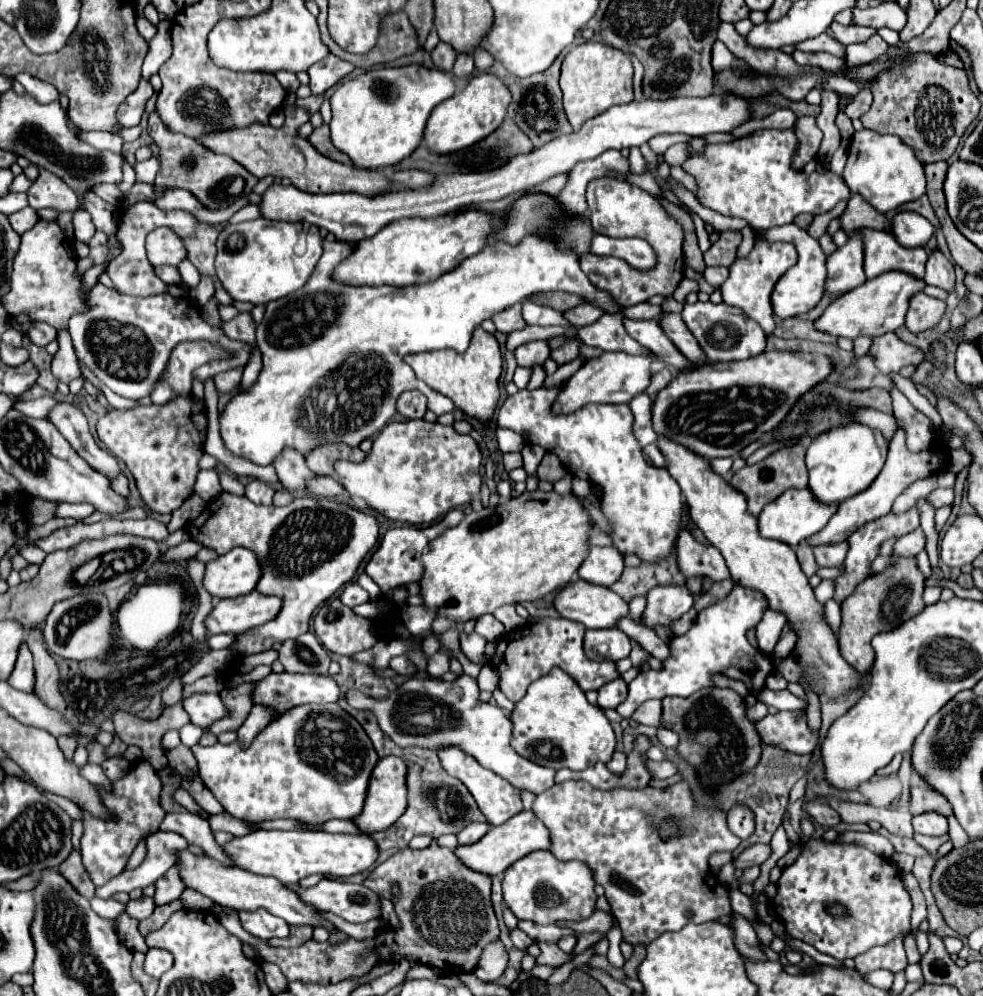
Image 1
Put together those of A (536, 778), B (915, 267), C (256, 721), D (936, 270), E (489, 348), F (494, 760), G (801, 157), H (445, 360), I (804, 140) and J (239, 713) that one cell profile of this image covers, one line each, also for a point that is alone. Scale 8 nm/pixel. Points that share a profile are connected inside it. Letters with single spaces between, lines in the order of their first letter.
A F
B
C
D
E H
G I
J

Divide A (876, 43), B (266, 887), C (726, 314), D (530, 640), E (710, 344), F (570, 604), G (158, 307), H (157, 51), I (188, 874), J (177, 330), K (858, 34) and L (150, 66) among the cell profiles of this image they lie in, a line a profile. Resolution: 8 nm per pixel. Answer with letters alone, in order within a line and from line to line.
A
B I
C E
D
F
G J
H L
K

